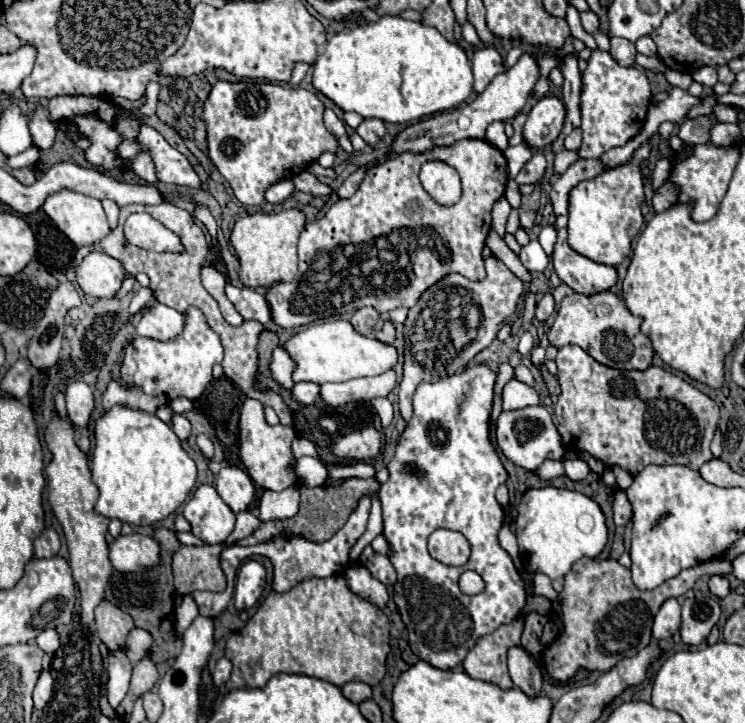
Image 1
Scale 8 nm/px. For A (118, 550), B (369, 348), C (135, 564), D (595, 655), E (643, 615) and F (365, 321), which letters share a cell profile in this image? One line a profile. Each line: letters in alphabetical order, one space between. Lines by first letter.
A C
B
D E
F

